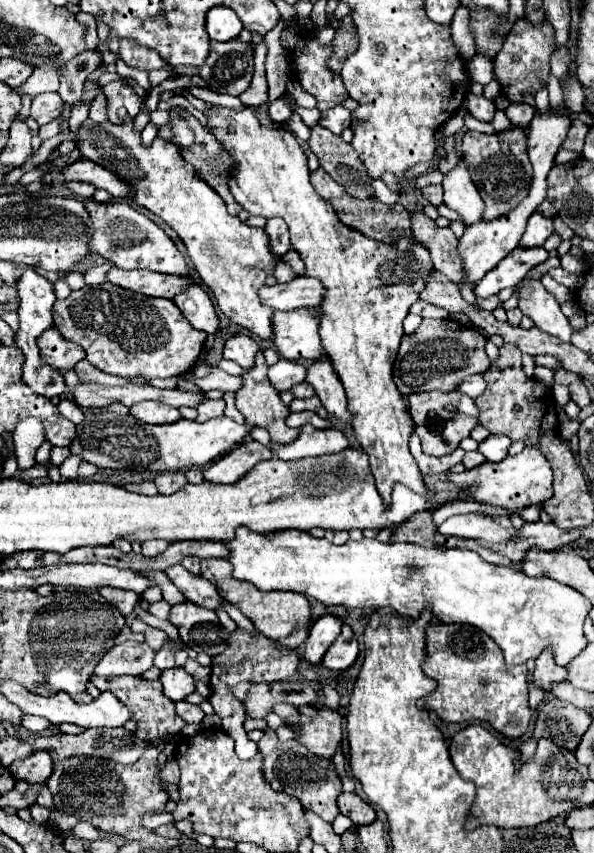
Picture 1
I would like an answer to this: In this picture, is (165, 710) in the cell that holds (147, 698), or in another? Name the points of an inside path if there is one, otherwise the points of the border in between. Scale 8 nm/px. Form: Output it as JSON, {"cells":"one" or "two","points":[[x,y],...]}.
{"cells":"one","points":[[158,703]]}

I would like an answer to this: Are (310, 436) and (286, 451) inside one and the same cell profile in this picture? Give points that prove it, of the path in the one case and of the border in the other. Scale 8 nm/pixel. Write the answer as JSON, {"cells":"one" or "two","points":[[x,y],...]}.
{"cells":"one","points":[[299,448]]}

